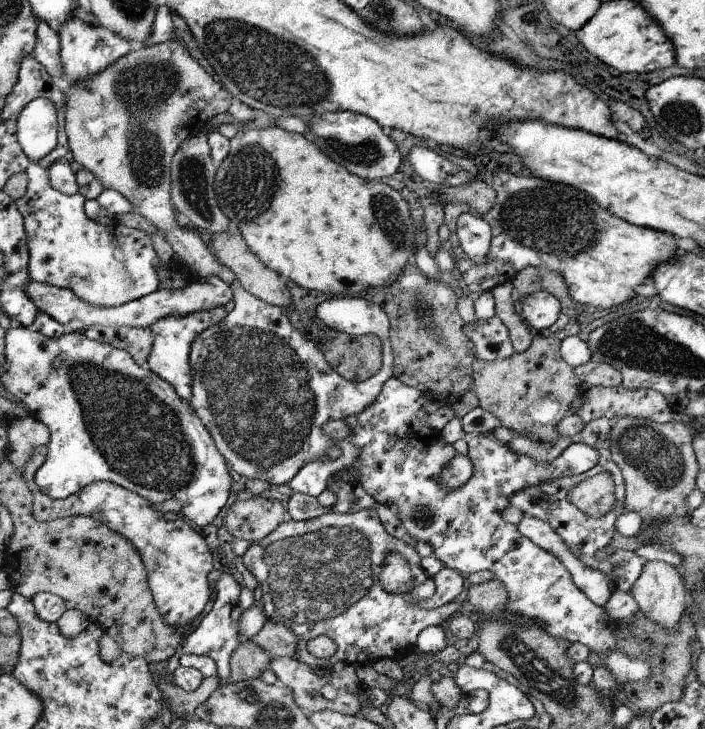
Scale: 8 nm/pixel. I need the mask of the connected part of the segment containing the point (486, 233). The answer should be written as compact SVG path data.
M460 214L456 218L455 236L458 237L461 252L476 265L486 265L492 242L490 224L485 216L478 218L474 214Z

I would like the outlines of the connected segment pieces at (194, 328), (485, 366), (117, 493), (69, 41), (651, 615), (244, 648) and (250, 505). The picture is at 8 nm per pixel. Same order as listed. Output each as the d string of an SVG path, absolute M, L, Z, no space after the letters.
M213 307L208 311L197 311L188 315L167 315L149 328L153 332L153 347L149 361L144 365L151 372L157 374L164 381L168 381L178 394L191 402L193 396L192 368L189 364L189 353L193 343L210 326L219 324L228 315L224 307Z
M535 333L530 347L522 353L515 353L506 359L484 361L477 359L473 365L473 392L479 401L479 407L489 411L500 423L517 437L554 443L561 438L557 425L568 415L570 406L577 398L582 383L560 355L561 341L549 333Z
M48 446L34 450L23 476L32 492L33 516L38 521L54 521L65 517L83 515L106 524L108 529L124 536L141 554L149 573L149 588L160 617L174 629L190 628L190 622L202 614L210 600L209 575L212 570L212 554L196 528L188 520L178 518L168 522L163 514L152 508L152 502L129 489L109 481L88 484L81 491L66 499L46 497L36 484L37 472L48 459Z
M80 6L73 18L64 25L59 25L60 65L63 76L59 83L63 86L78 85L100 75L106 68L117 63L132 51L133 42L118 37L100 24L86 6Z
M650 560L646 562L630 594L647 620L652 620L654 624L662 626L664 630L676 630L688 602L686 593L688 588L684 582L682 574L674 565L664 561Z
M246 641L238 646L229 661L231 674L228 684L249 679L260 679L266 684L279 683L274 671L270 669L270 656L252 641Z
M255 496L250 500L233 500L224 511L219 525L232 537L247 541L263 540L288 520L284 503Z

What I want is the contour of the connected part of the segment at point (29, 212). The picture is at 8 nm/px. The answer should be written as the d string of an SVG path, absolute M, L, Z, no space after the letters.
M30 162L26 194L15 200L30 240L30 279L52 287L70 288L78 297L98 307L118 307L151 295L160 286L159 260L149 234L119 222L110 230L92 222L84 212L84 198L65 195L49 182L49 170Z

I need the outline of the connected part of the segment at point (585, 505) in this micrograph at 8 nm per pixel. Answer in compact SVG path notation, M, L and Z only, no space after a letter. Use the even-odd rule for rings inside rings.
M608 472L588 477L569 490L569 500L588 517L601 518L608 515L616 503L616 484Z

